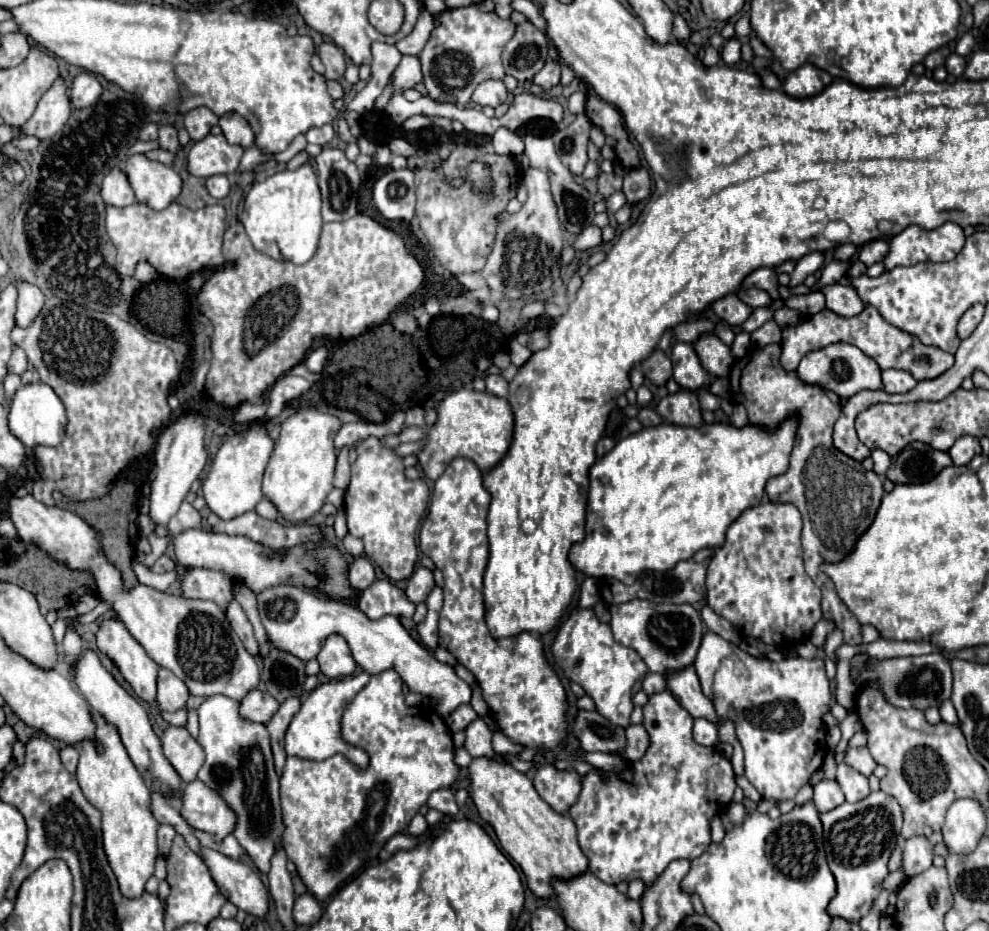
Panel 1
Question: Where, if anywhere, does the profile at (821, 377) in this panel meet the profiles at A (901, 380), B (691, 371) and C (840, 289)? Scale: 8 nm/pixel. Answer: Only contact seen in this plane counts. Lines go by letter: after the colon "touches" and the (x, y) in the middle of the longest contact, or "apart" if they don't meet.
A: touches (881, 378)
B: apart
C: apart

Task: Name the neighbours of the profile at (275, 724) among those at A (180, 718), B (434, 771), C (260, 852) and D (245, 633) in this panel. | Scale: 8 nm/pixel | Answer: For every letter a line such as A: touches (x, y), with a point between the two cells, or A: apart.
A: apart
B: touches (283, 765)
C: touches (271, 750)
D: apart

